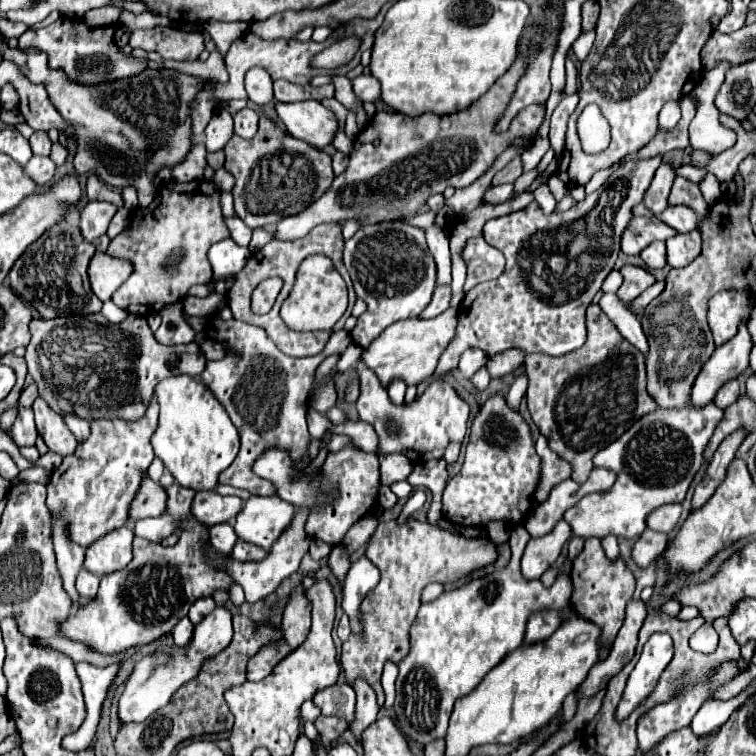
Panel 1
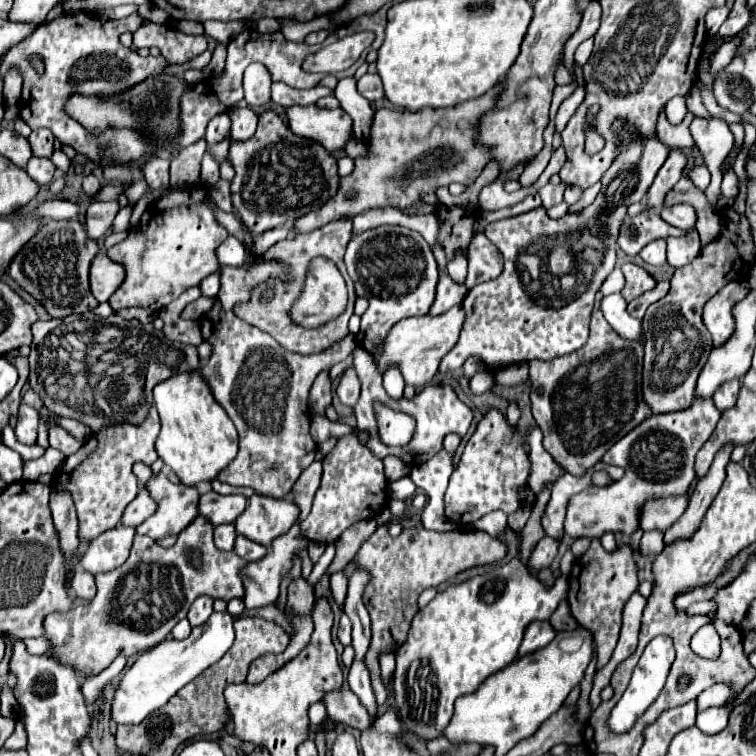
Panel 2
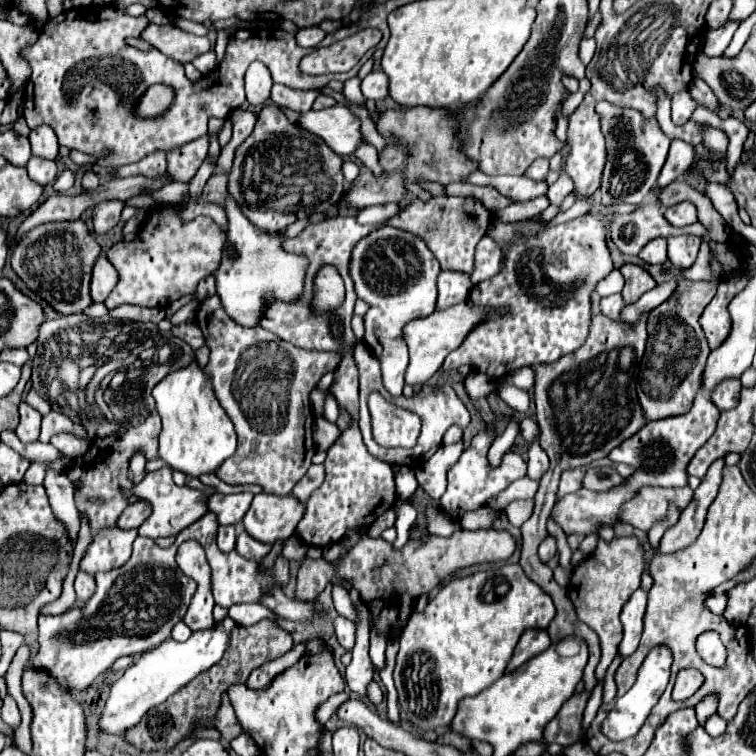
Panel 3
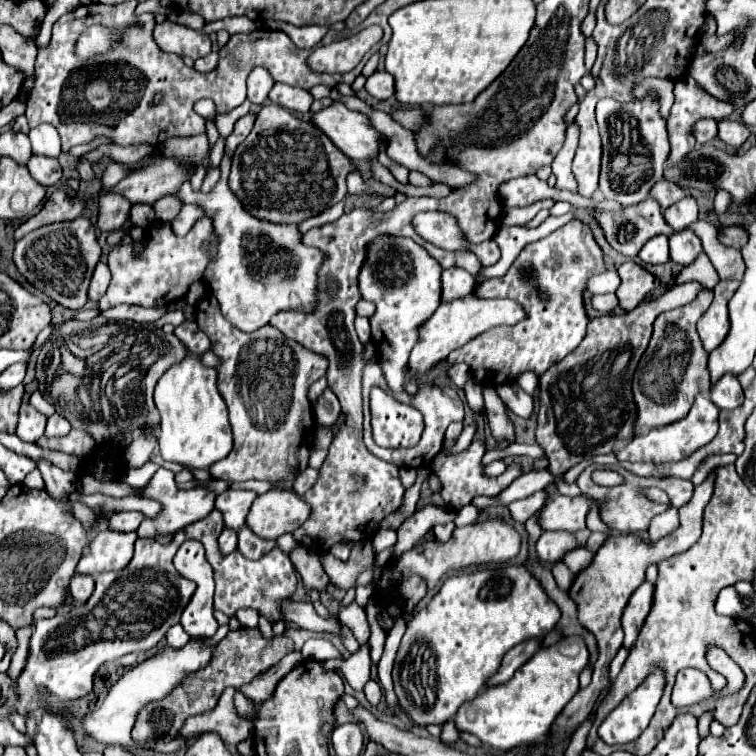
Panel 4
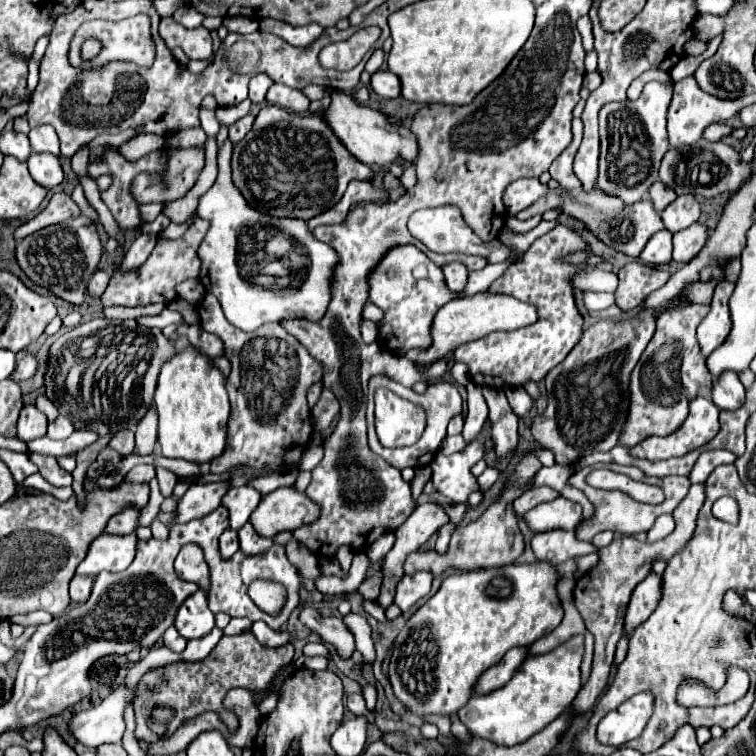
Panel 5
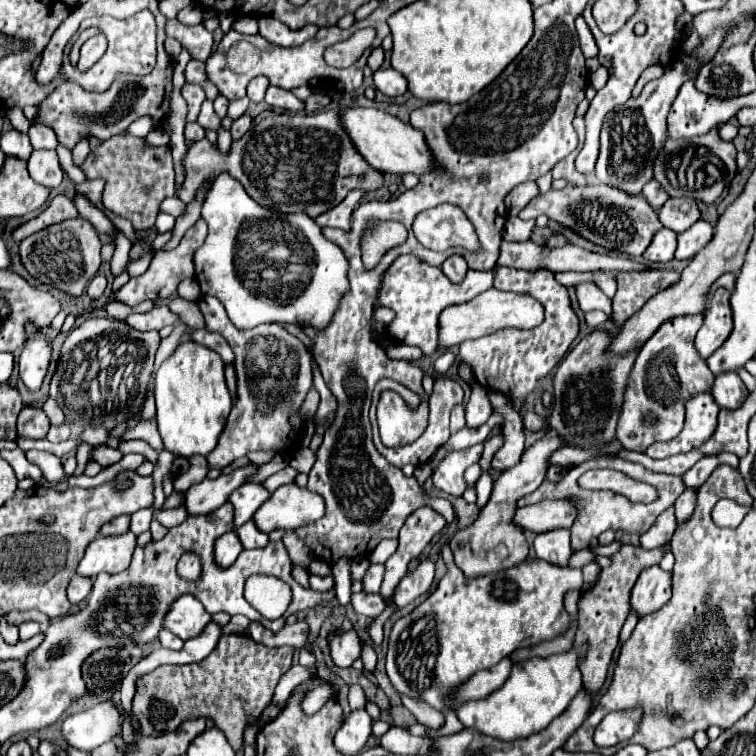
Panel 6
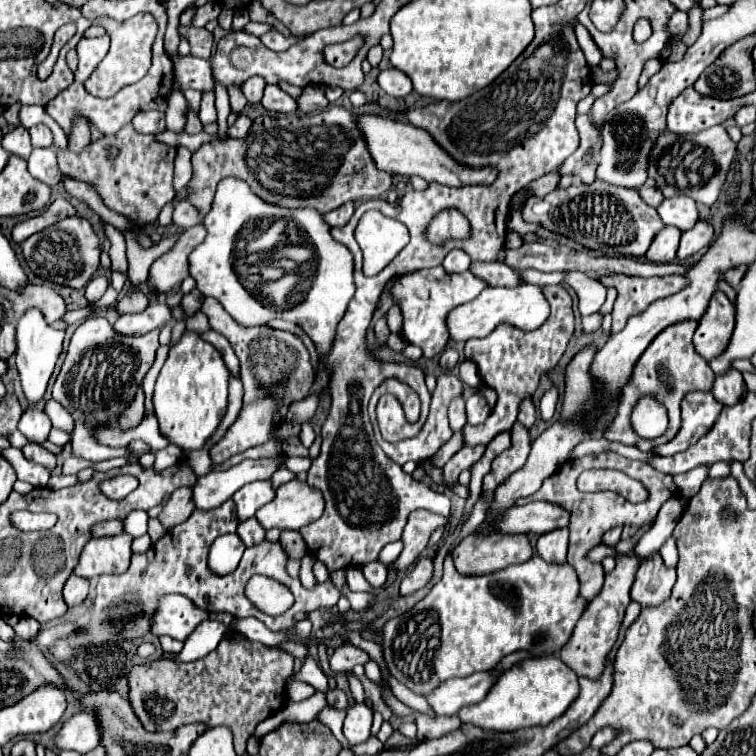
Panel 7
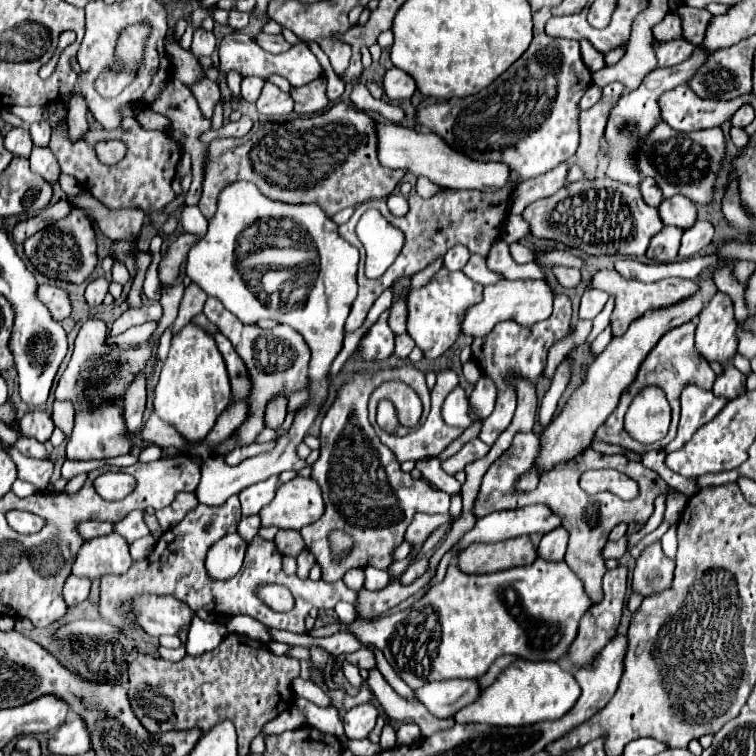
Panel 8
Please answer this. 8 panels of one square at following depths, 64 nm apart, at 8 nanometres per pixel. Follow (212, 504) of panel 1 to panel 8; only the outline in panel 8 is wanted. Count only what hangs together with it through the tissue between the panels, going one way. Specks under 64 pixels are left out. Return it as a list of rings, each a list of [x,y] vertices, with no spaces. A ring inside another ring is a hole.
[[[270,476],[264,482],[258,482],[254,486],[244,488],[238,496],[242,502],[242,514],[250,516],[250,514],[258,514],[276,494],[278,488],[278,476]]]

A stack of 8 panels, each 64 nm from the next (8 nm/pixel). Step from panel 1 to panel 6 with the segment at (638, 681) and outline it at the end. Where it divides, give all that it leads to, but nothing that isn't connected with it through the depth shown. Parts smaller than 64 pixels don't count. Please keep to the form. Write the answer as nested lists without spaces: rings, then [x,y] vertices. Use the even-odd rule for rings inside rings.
[[[638,710],[608,714],[596,728],[596,734],[594,734],[596,746],[614,746],[622,740],[628,740],[636,732],[638,720],[640,720]]]

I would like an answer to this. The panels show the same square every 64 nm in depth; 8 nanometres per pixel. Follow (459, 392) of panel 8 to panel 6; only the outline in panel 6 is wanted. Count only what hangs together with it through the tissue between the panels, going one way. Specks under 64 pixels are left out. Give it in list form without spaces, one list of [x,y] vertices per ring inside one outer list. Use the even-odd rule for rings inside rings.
[[[458,404],[454,410],[452,410],[452,416],[450,416],[450,432],[456,434],[460,428],[464,428],[466,420],[464,420],[464,406]]]

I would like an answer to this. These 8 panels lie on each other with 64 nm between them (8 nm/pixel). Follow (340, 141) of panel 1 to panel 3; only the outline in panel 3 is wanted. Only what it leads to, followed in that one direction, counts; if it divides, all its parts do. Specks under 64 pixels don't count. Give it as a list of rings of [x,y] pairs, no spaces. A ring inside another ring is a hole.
[[[364,144],[364,146],[356,152],[356,158],[360,158],[360,160],[364,162],[364,166],[370,168],[376,176],[382,176],[383,169],[382,166],[380,166],[380,162],[378,162],[378,152],[376,152],[376,148],[374,148],[372,144]]]

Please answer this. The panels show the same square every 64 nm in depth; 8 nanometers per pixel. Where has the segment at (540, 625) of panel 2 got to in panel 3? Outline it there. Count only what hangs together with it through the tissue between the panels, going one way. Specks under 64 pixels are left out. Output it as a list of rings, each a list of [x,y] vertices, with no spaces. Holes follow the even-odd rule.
[[[528,630],[528,632],[524,632],[516,650],[514,650],[514,654],[512,654],[512,658],[510,658],[510,662],[508,662],[508,666],[506,666],[506,670],[504,670],[504,674],[516,670],[518,666],[522,666],[532,656],[544,652],[550,644],[552,642],[550,642],[550,636],[548,636],[546,630]]]

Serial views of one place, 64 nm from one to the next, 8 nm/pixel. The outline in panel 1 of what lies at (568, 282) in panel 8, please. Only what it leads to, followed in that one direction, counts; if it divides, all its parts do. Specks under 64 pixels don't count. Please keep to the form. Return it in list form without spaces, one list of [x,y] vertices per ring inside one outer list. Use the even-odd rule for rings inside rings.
[[[604,293],[600,298],[600,308],[610,318],[610,322],[618,328],[618,332],[646,356],[648,342],[642,332],[640,320],[626,308],[626,304],[622,304],[622,300],[615,293]]]

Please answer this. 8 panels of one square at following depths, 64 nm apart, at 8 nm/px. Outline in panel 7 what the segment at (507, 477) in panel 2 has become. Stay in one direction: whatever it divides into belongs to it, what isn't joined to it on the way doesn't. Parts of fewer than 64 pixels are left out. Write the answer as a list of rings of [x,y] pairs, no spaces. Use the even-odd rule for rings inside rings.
[[[483,445],[464,446],[460,452],[456,452],[446,464],[444,464],[444,478],[446,482],[456,482],[458,474],[466,468],[470,468],[474,462],[478,462],[485,451]]]

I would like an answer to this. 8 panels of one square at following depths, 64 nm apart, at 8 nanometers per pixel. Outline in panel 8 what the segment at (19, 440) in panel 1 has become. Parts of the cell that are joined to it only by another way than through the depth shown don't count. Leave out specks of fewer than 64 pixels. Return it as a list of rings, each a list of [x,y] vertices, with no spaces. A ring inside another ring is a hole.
[[[32,410],[28,414],[24,414],[24,418],[18,424],[18,430],[22,430],[22,434],[36,438],[38,442],[46,442],[54,430],[54,422],[52,416],[44,410]]]

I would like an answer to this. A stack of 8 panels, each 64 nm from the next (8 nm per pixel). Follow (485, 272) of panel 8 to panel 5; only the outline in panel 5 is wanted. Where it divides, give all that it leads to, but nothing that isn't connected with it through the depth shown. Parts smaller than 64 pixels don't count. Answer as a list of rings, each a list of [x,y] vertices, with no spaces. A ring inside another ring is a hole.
[[[556,226],[528,248],[522,262],[508,266],[504,276],[490,286],[490,292],[506,292],[518,300],[538,306],[538,322],[512,332],[492,332],[480,340],[466,342],[456,348],[454,360],[464,362],[468,366],[468,372],[478,386],[504,390],[504,388],[524,386],[530,380],[540,382],[576,346],[576,342],[582,336],[584,320],[576,310],[576,302],[568,278],[574,272],[578,272],[578,268],[560,262],[564,254],[576,250],[588,250],[588,246],[570,228]],[[458,434],[458,436],[446,436],[444,442],[442,442],[442,446],[440,446],[440,452],[442,454],[454,454],[454,452],[462,450],[466,444],[468,442],[462,438],[462,434]]]

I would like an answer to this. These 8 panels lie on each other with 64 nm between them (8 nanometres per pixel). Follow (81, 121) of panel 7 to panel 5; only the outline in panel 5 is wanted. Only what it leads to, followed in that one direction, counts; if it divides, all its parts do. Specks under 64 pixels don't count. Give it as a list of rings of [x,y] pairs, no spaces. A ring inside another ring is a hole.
[[[82,146],[74,156],[72,156],[72,170],[76,172],[76,174],[86,174],[86,168],[88,168],[88,154],[90,154],[90,150],[88,150],[88,146]]]

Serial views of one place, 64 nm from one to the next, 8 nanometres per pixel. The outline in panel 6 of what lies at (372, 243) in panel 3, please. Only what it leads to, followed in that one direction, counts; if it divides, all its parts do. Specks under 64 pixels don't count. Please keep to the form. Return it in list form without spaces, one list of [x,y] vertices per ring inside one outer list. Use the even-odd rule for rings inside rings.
[[[412,254],[400,256],[398,262],[390,266],[390,270],[384,276],[382,288],[378,292],[378,300],[382,306],[388,306],[396,312],[396,320],[386,328],[388,336],[394,342],[418,346],[426,356],[434,354],[438,348],[438,316],[446,306],[462,304],[466,300],[472,300],[480,292],[492,288],[494,272],[492,270],[468,270],[466,278],[460,284],[454,284],[446,278],[446,274],[440,268],[434,268],[430,264],[424,264],[416,260]]]

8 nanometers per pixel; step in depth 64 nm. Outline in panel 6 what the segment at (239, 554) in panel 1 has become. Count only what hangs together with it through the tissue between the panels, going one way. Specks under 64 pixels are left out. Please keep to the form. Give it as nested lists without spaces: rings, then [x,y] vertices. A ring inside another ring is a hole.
[[[246,522],[242,526],[236,528],[236,534],[240,536],[240,542],[244,548],[262,548],[268,544],[268,534],[264,534],[262,530],[256,528],[254,522]]]

